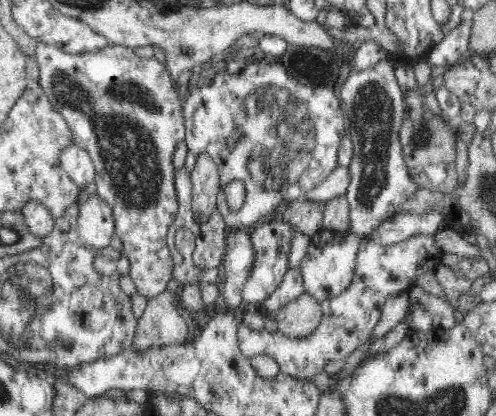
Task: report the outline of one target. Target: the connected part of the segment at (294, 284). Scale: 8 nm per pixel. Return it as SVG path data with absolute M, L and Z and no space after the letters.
M289 268L277 289L265 301L260 304L261 311L275 313L282 309L286 303L293 301L305 294L304 281L300 268Z

